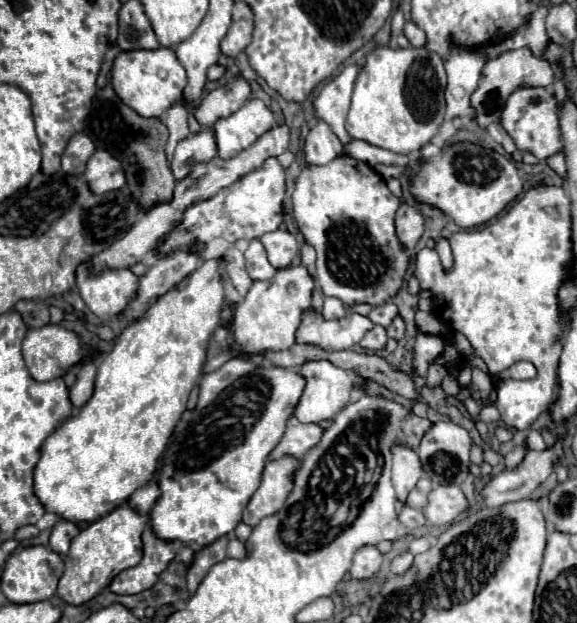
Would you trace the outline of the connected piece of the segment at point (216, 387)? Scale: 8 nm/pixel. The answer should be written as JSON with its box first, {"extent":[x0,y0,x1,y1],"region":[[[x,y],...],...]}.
{"extent":[196,357,254,409],"region":[[[234,357],[228,363],[224,363],[220,369],[204,373],[200,379],[200,397],[196,403],[196,409],[204,409],[206,405],[210,405],[222,389],[226,389],[232,381],[236,381],[236,377],[242,377],[244,373],[250,373],[254,369],[254,363],[248,359],[240,359]]]}

